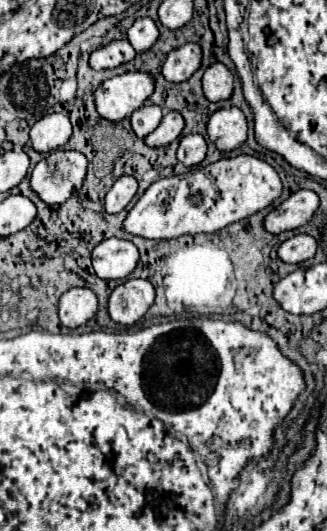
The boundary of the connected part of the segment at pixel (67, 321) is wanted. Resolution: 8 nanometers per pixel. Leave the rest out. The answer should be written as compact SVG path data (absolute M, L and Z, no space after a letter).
M72 288L60 296L60 322L66 328L78 328L96 314L96 308L98 300L90 288Z

